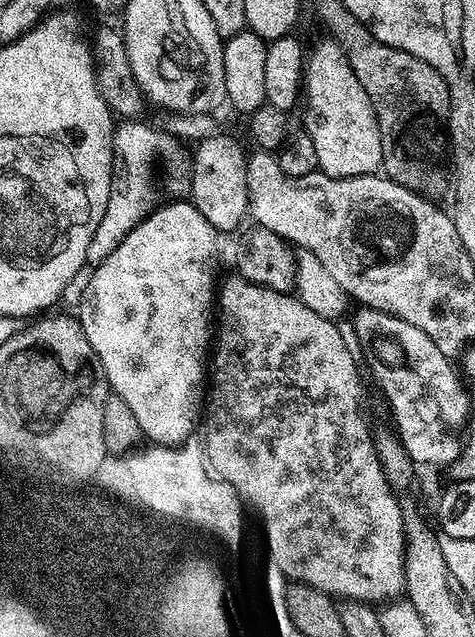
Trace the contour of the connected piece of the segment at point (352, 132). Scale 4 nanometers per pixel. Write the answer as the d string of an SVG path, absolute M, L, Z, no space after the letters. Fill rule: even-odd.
M326 38L316 46L315 49L310 49L309 55L305 60L305 104L307 100L307 124L305 131L313 138L313 146L317 150L317 162L319 163L319 171L324 172L327 176L333 178L349 178L350 176L374 176L382 169L383 154L382 154L382 136L378 132L377 118L373 112L373 106L370 105L370 100L365 89L361 86L361 82L357 82L356 74L353 74L353 68L349 64L349 58L343 51L343 45L332 38Z

